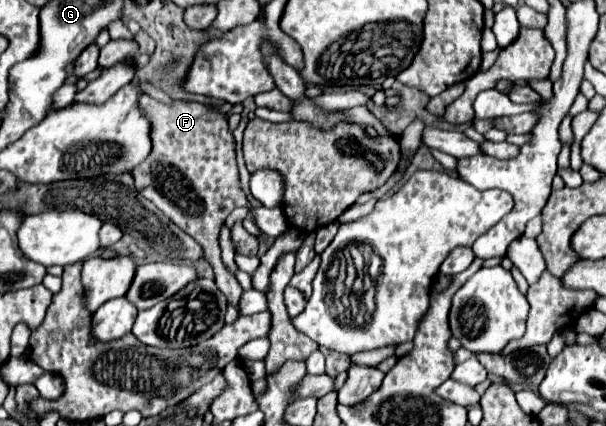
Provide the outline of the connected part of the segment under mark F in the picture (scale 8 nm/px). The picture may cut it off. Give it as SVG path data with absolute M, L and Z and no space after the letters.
M148 94L140 96L140 110L150 122L150 138L152 138L152 150L148 158L132 170L136 190L148 198L156 208L162 210L164 216L168 216L178 228L188 232L192 238L196 238L204 246L206 260L212 264L216 272L216 286L222 290L222 294L228 298L228 304L238 310L242 286L238 280L224 268L220 260L220 246L218 246L218 234L220 226L228 218L228 214L236 206L248 206L248 200L244 192L240 190L238 180L238 168L236 168L236 154L234 154L234 136L228 130L228 122L224 114L218 114L214 110L208 110L206 106L198 102L186 102L186 100L172 100L172 104L164 104Z

